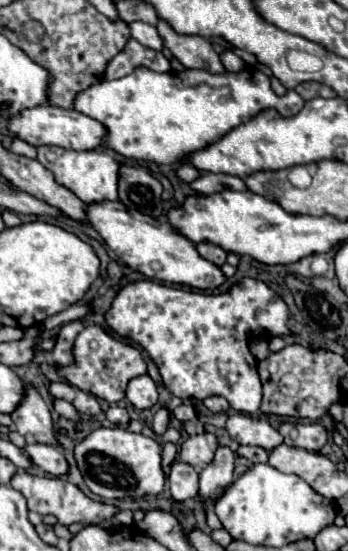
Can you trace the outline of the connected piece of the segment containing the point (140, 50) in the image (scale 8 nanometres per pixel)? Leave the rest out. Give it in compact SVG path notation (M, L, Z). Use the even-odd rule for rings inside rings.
M128 40L124 50L112 58L106 68L106 80L118 80L128 76L136 68L150 68L156 72L170 72L170 62L162 52L150 50L136 40Z

